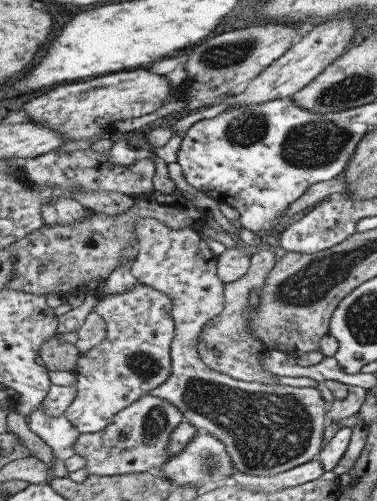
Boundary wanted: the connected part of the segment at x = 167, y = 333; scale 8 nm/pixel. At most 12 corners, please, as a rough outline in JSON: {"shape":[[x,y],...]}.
{"shape":[[101,293],[64,416],[105,429],[172,372],[168,295]]}

